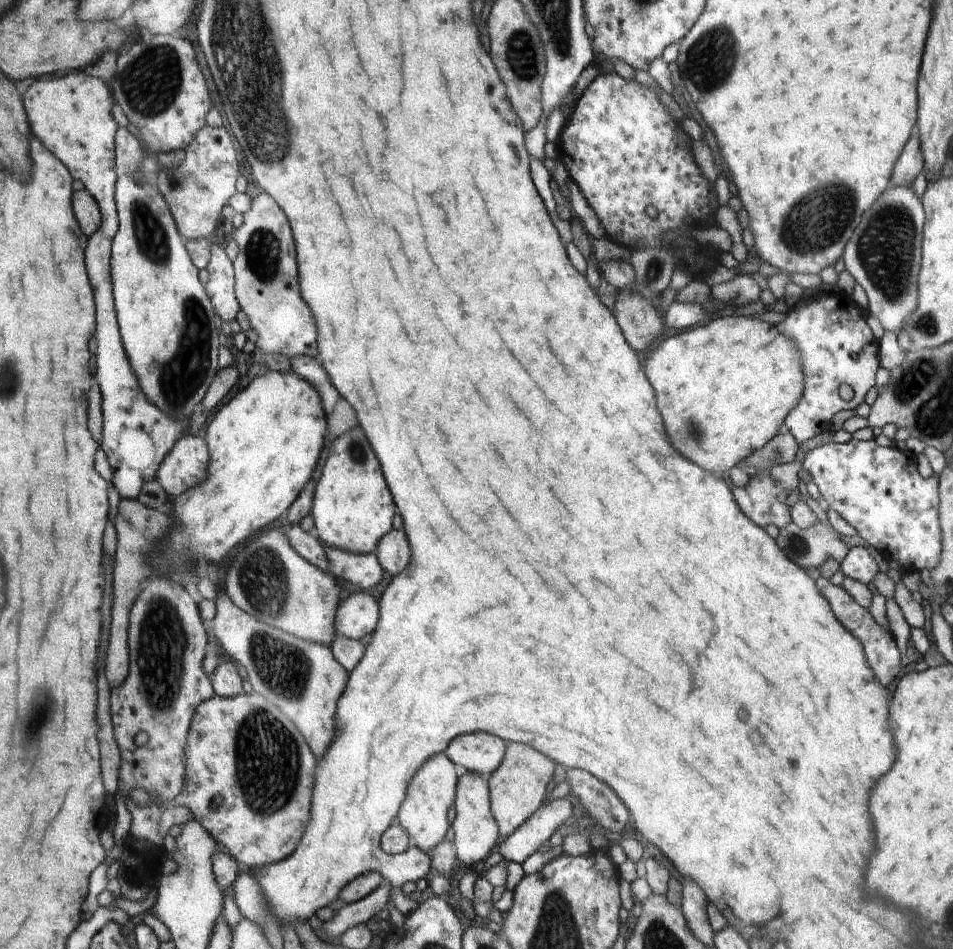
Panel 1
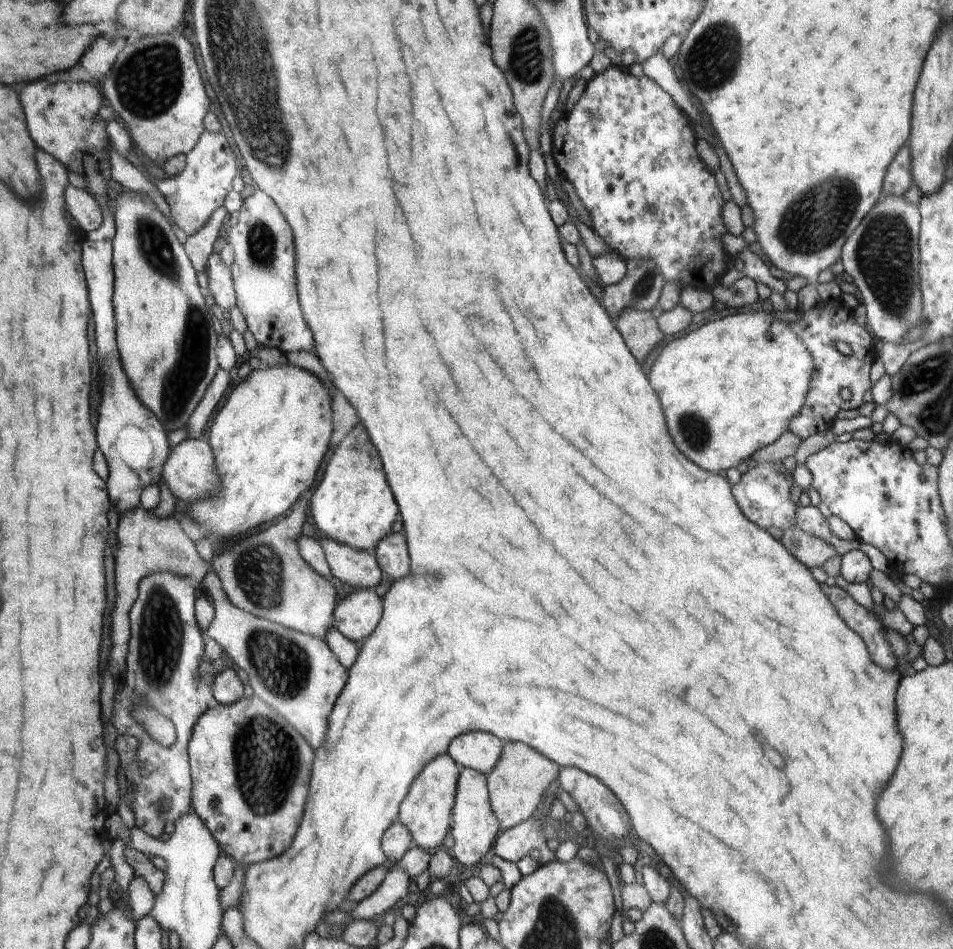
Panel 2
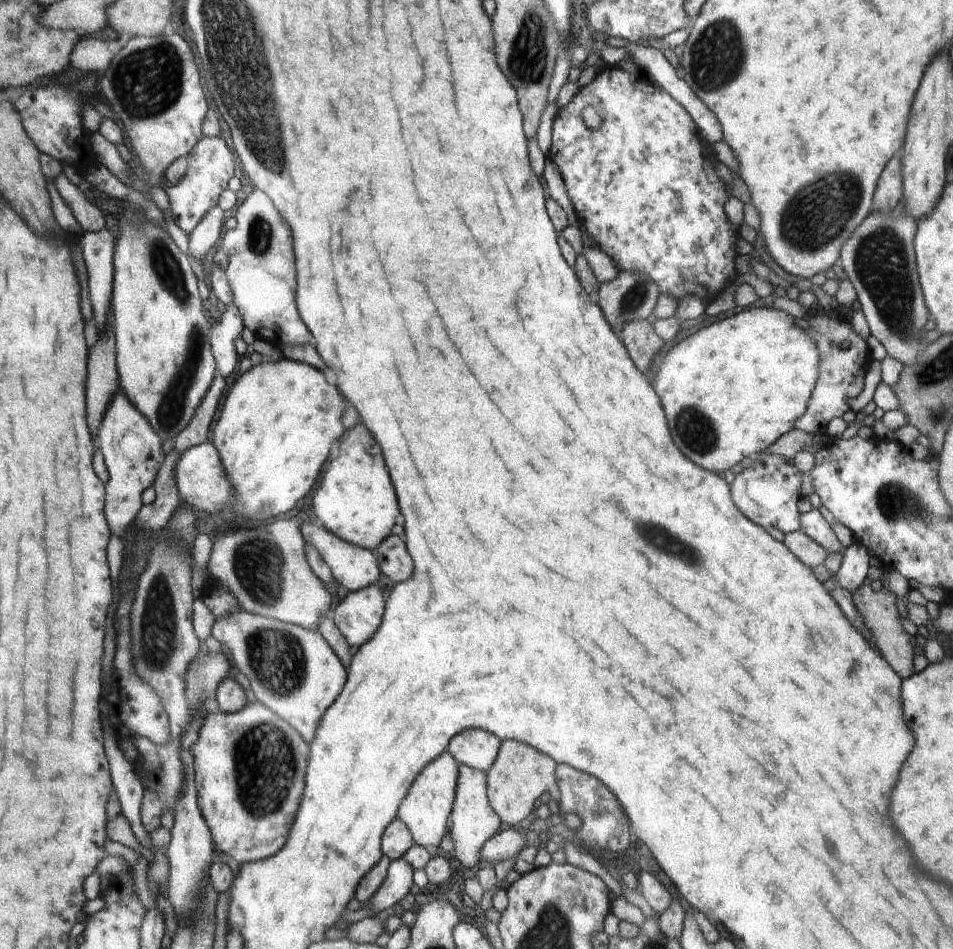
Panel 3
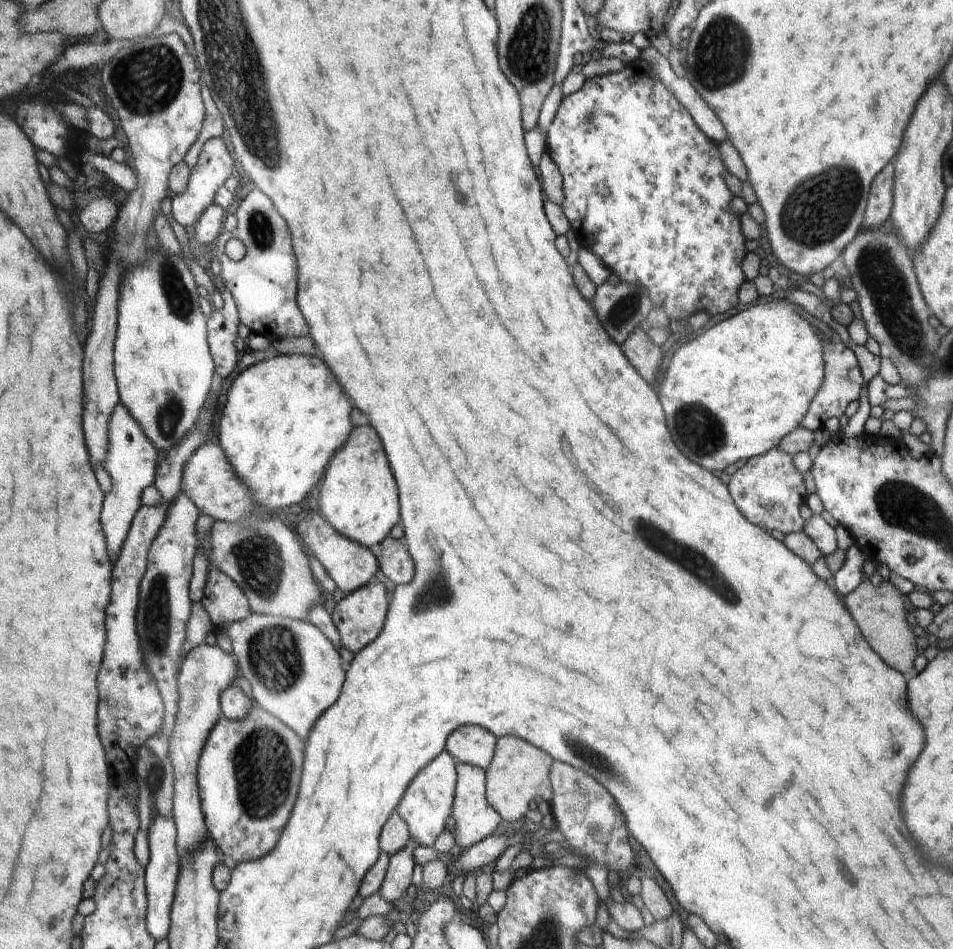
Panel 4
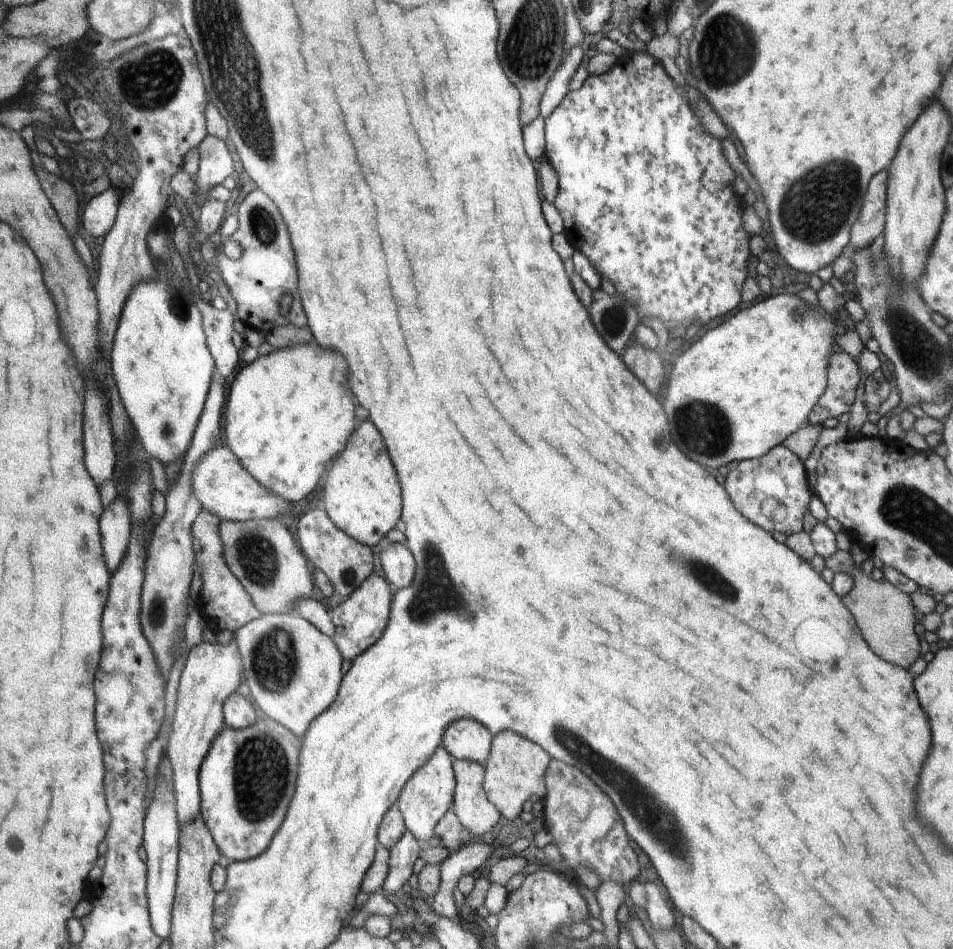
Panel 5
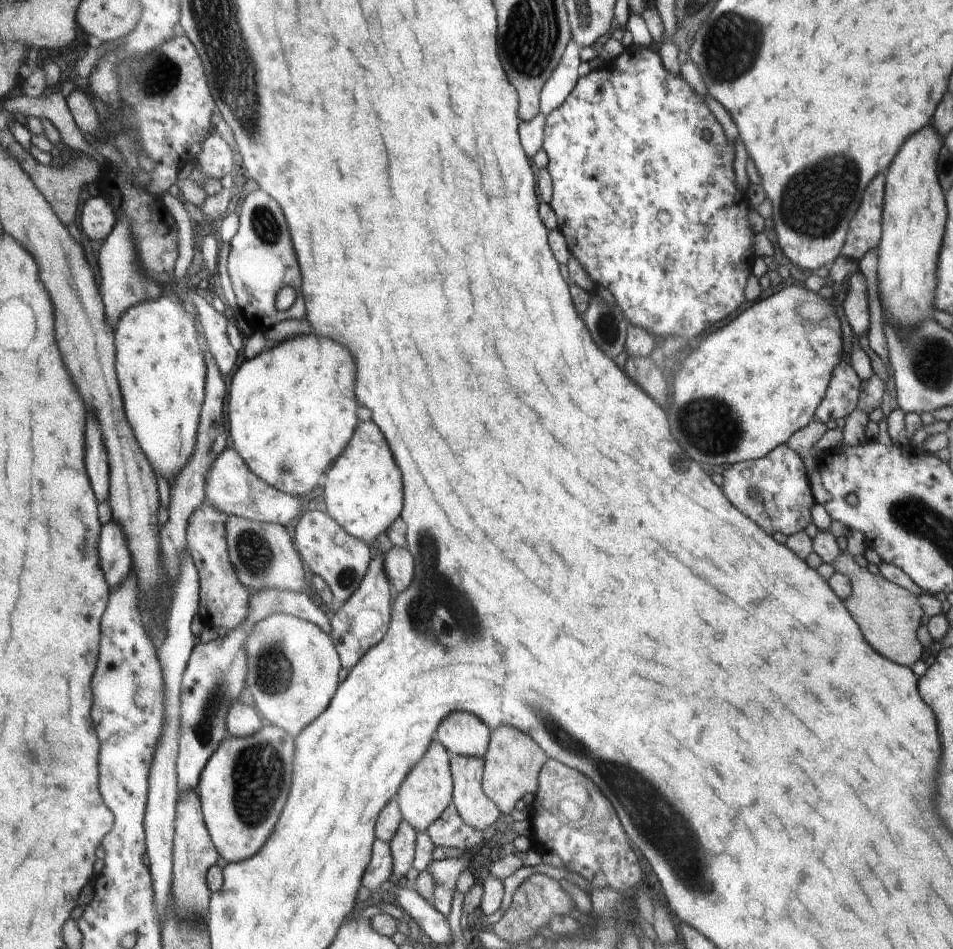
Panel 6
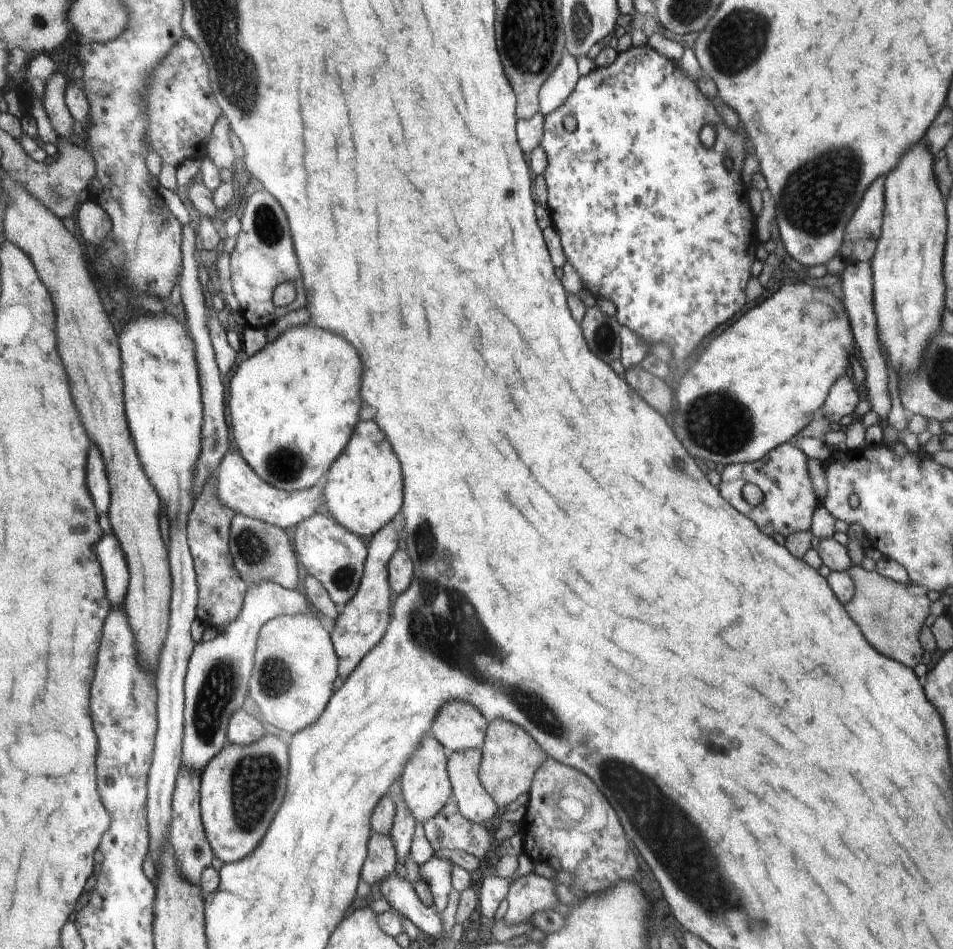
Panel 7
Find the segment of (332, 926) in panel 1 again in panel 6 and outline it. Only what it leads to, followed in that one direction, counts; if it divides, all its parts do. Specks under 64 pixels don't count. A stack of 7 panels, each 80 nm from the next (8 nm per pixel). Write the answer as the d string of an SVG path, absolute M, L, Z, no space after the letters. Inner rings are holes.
M403 817L390 843L394 857L395 878L392 879L394 883L399 881L402 875L406 876L406 873L412 867L416 833L417 830Z

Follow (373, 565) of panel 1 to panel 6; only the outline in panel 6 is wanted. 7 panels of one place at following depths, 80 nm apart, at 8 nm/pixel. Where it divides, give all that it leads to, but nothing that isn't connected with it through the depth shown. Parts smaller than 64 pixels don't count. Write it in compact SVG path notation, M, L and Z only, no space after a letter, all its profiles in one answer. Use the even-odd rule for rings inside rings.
M318 504L310 508L298 522L294 530L294 542L297 542L298 550L302 551L302 558L311 574L325 579L340 604L348 601L357 592L372 564L372 552L364 541L347 532Z

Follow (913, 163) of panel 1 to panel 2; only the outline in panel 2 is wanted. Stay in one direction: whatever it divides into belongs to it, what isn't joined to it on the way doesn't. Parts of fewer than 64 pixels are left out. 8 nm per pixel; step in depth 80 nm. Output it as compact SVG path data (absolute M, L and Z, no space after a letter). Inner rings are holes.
M909 140L894 156L886 169L882 183L882 197L903 195L912 185L910 170Z

